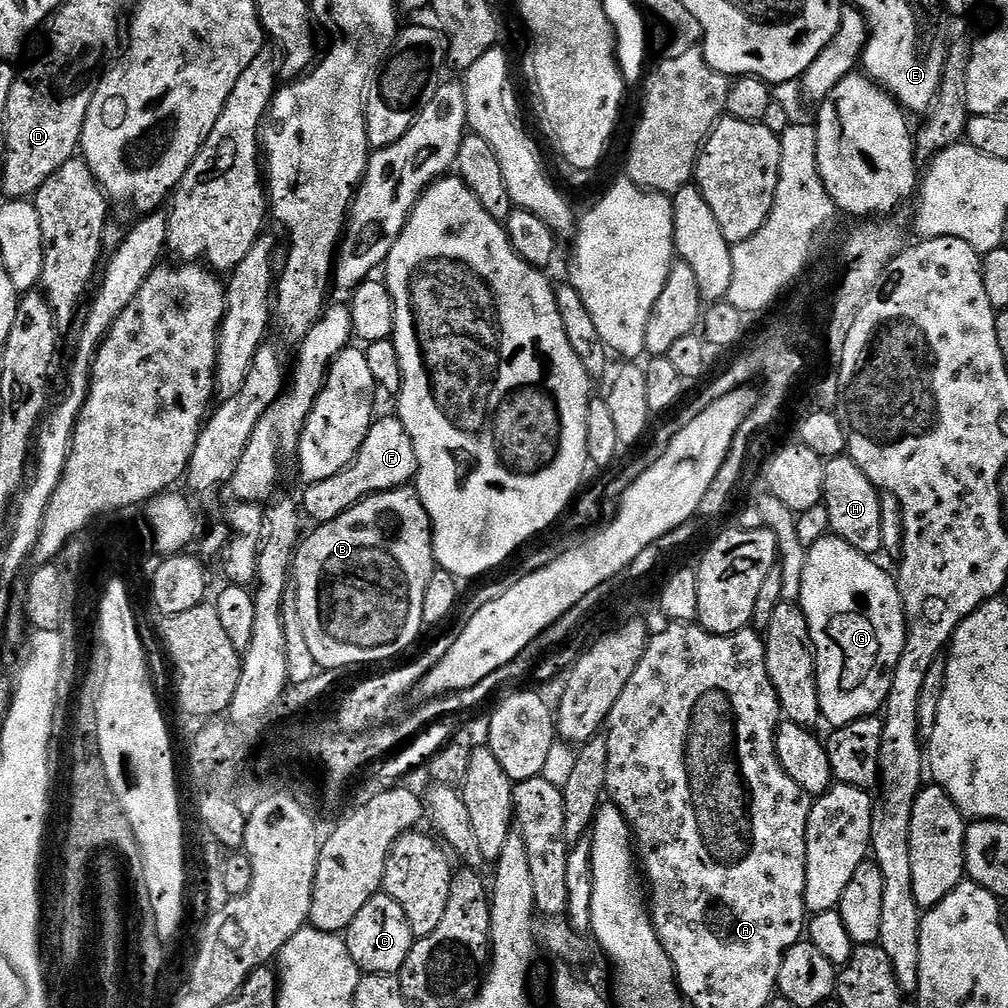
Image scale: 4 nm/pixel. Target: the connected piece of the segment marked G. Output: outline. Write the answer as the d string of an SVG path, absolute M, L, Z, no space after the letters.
M826 535L818 542L814 542L812 548L807 549L808 557L806 566L802 570L802 590L798 601L800 609L806 614L806 622L810 626L810 638L812 639L812 651L816 653L816 685L818 686L818 698L820 699L820 715L825 721L829 720L832 726L849 724L855 720L862 719L863 716L875 716L884 707L884 702L888 698L888 691L892 688L892 675L898 666L898 658L902 658L904 643L908 637L908 627L904 621L904 603L900 597L900 589L896 587L893 573L887 572L884 568L879 568L873 557L862 554L854 550L842 538L834 535Z

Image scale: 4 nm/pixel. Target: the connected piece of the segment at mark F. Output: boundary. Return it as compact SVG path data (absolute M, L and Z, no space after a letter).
M389 414L389 416L384 416L381 418L373 419L373 422L370 427L368 427L368 433L366 434L366 438L362 442L362 446L358 450L358 454L353 458L352 463L348 465L347 468L342 469L338 474L334 474L334 478L326 478L322 482L314 482L313 484L307 485L303 490L304 492L304 508L302 504L302 512L305 517L308 516L313 521L311 522L313 525L319 526L321 524L325 524L326 522L334 522L334 518L338 518L347 508L353 508L359 500L365 500L368 496L373 496L374 494L378 494L379 492L389 492L390 490L394 490L395 488L402 488L413 483L414 477L416 474L416 455L414 454L414 442L410 442L410 434L406 434L406 428L402 426L402 422L400 421L399 416L395 414Z

